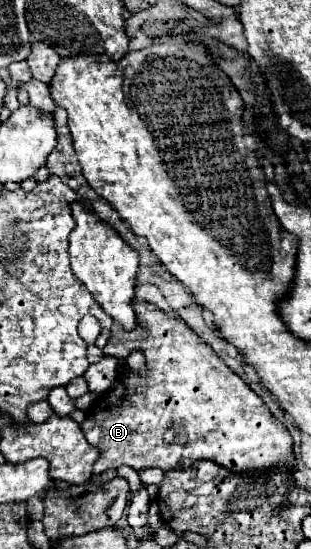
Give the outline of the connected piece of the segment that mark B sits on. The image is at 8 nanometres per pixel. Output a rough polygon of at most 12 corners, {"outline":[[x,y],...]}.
{"outline":[[135,301],[147,373],[81,425],[119,465],[287,467],[291,435],[181,319]]}

